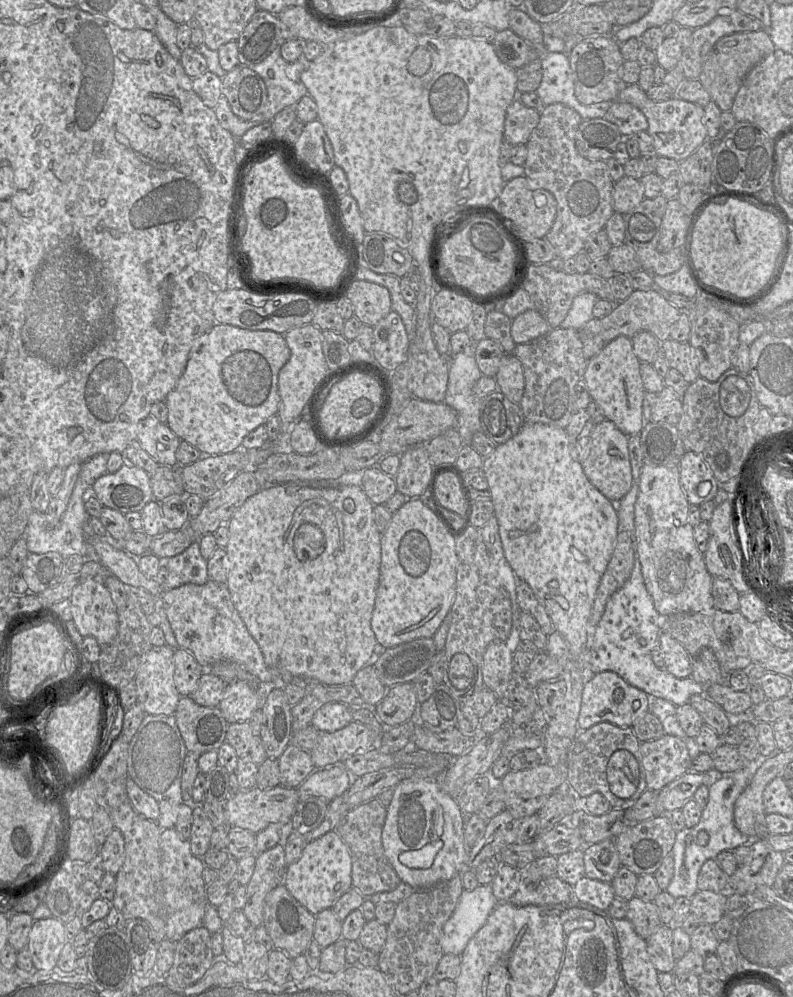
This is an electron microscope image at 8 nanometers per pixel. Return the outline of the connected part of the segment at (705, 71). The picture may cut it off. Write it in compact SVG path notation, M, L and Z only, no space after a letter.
M767 29L724 36L705 59L698 80L720 110L729 111L746 74L775 49Z

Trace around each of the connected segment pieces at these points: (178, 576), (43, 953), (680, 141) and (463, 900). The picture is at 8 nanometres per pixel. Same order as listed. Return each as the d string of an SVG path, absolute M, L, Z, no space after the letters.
M198 539L182 553L166 559L163 563L167 569L167 578L161 587L165 591L183 584L203 585L209 580L207 560L201 555Z
M52 916L35 920L29 934L27 948L36 970L56 968L62 950L69 942L65 923Z
M637 83L624 85L616 100L634 105L644 114L648 122L647 132L653 141L653 150L658 156L673 158L680 162L690 156L708 138L703 122L704 110L698 104L674 95L663 101L653 101Z
M479 885L471 891L464 890L453 914L443 927L443 953L461 956L470 939L486 923L498 903L491 885Z

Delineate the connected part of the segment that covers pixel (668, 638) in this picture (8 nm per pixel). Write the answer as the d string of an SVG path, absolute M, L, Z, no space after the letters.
M661 633L659 647L664 659L665 669L677 678L688 678L692 673L692 656L685 647L669 633Z

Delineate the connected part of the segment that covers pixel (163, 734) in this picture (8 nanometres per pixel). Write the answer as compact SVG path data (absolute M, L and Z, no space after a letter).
M147 714L129 743L127 755L128 778L151 795L159 805L158 825L162 829L174 828L179 810L184 803L182 775L187 747L181 736L174 714Z

